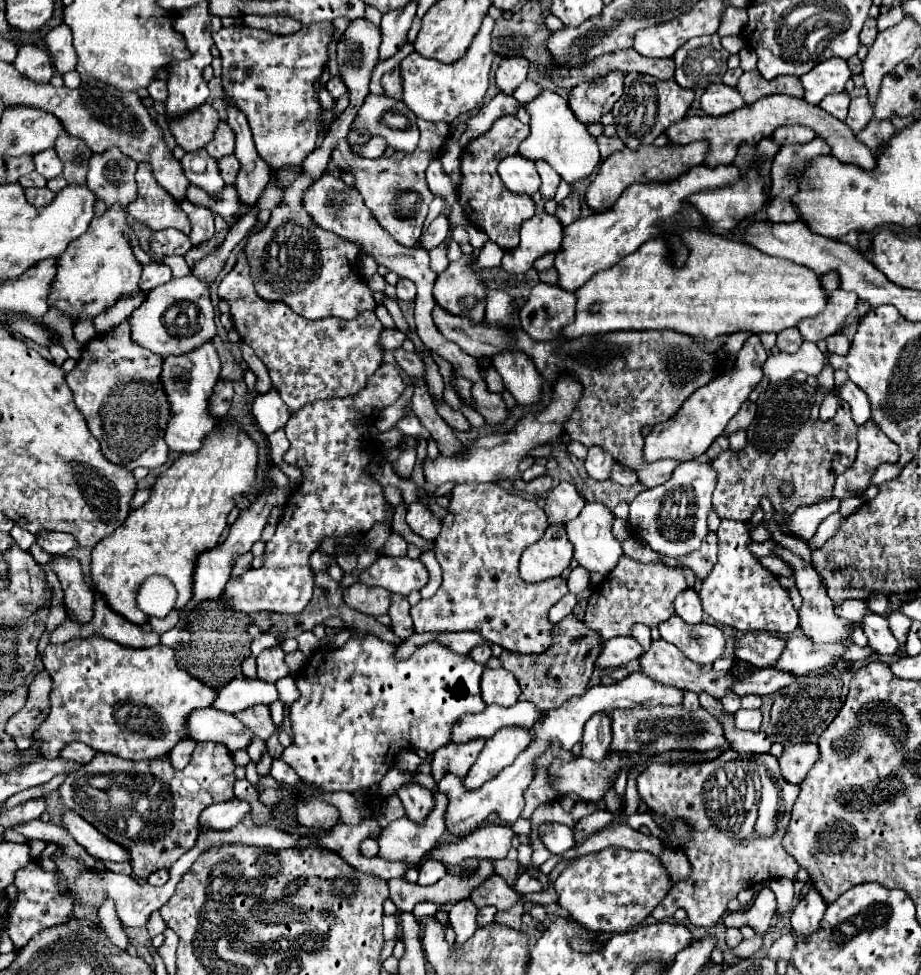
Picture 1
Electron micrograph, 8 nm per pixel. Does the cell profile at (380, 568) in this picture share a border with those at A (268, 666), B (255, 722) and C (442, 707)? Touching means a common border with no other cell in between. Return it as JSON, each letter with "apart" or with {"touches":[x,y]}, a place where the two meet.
{"A":"apart","B":"apart","C":"apart"}

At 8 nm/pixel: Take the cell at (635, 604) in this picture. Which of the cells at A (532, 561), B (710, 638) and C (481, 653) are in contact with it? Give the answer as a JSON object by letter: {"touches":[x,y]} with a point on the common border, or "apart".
{"A":"apart","B":{"touches":[665,621]},"C":"apart"}

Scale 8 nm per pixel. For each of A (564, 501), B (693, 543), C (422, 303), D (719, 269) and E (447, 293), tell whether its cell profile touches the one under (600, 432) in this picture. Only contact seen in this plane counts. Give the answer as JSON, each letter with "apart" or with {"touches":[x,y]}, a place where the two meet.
{"A":"apart","B":{"touches":[666,480]},"C":{"touches":[449,339]},"D":{"touches":[635,330]},"E":{"touches":[458,315]}}

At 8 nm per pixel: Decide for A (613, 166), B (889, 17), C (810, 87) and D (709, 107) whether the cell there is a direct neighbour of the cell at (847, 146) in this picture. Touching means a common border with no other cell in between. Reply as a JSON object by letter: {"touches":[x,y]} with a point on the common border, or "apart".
{"A":{"touches":[691,143]},"B":"apart","C":{"touches":[809,103]},"D":{"touches":[725,113]}}

